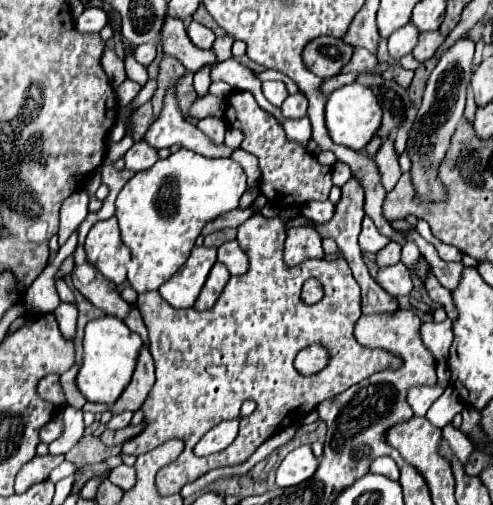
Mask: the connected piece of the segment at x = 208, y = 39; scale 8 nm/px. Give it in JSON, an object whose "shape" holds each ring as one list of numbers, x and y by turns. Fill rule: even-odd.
{"shape":[[190,21,186,25,186,31,188,31,190,41,194,41,196,47,205,50,212,48,212,43,214,43,216,37,214,37,214,33,208,27,204,27,204,25,196,23,196,21]]}

